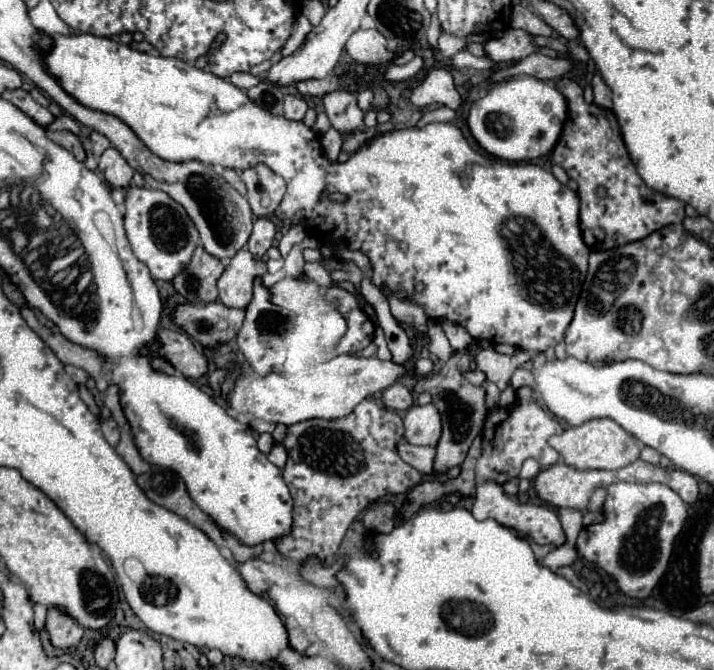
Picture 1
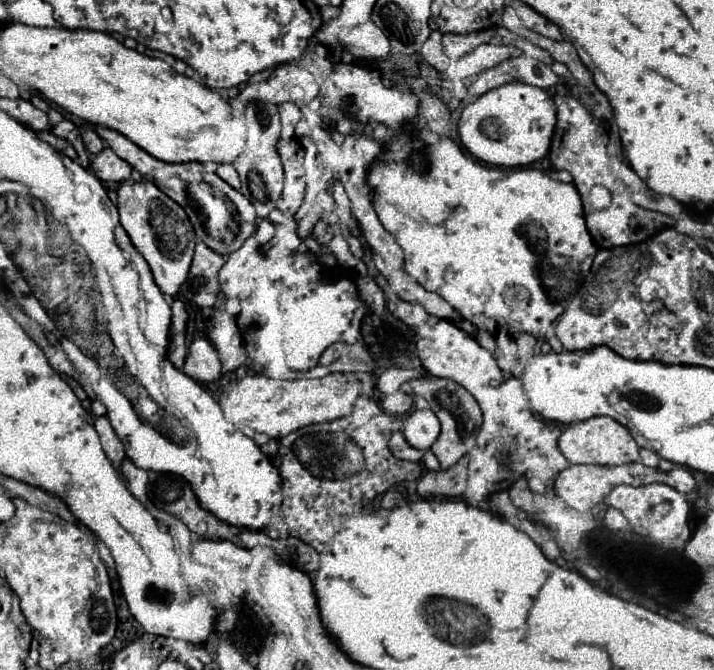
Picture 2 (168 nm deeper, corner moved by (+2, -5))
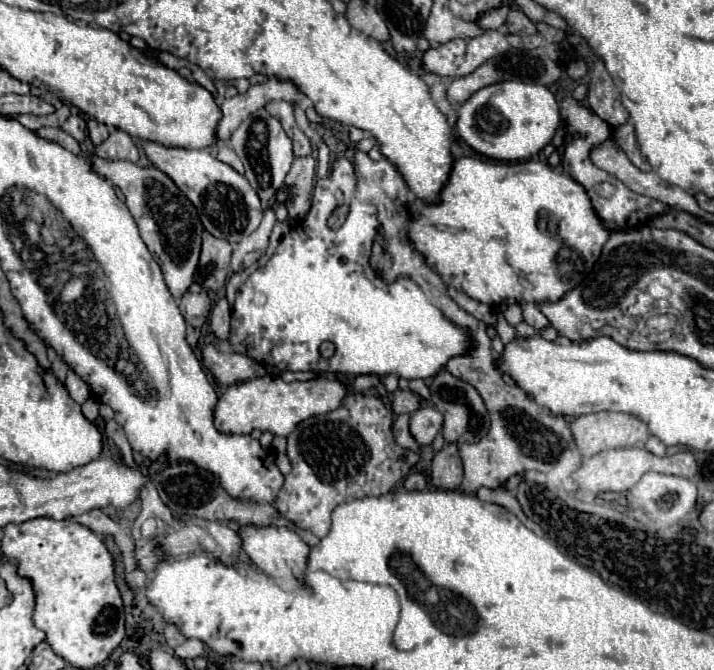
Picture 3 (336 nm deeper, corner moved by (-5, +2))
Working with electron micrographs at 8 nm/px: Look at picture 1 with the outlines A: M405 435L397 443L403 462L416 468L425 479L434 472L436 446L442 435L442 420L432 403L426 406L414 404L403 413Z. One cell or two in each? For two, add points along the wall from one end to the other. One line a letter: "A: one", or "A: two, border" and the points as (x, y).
A: two, border (404, 439), (414, 445), (431, 445), (435, 447)

